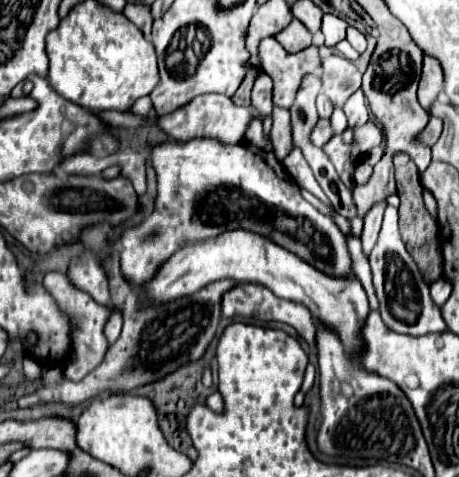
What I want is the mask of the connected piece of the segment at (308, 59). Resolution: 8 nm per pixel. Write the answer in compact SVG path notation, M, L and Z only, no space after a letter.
M270 37L260 43L260 63L264 73L268 73L274 81L272 103L288 109L292 105L296 85L300 85L300 77L316 71L320 67L320 57L314 45L298 53L288 53L276 39Z

